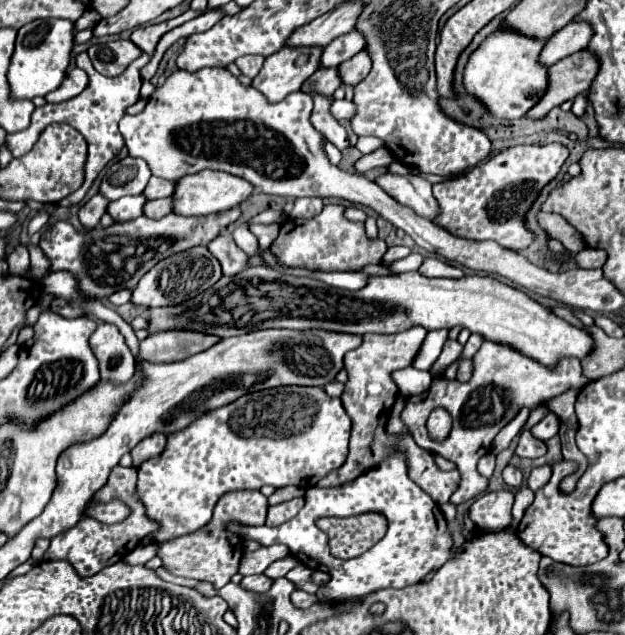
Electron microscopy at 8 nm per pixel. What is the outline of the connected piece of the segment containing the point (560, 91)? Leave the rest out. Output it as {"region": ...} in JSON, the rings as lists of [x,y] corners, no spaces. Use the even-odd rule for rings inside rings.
{"region":[[[587,51],[573,53],[565,59],[561,59],[559,63],[551,65],[547,91],[545,91],[543,99],[539,99],[539,103],[531,111],[527,111],[525,117],[543,119],[553,107],[557,107],[569,99],[575,99],[577,95],[587,91],[591,85],[591,79],[595,77],[597,67],[599,67],[597,59]]]}

